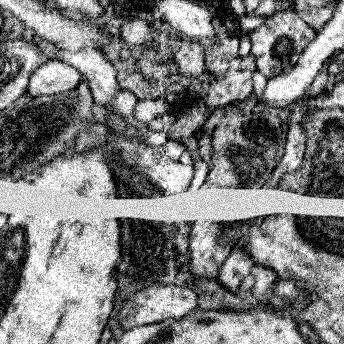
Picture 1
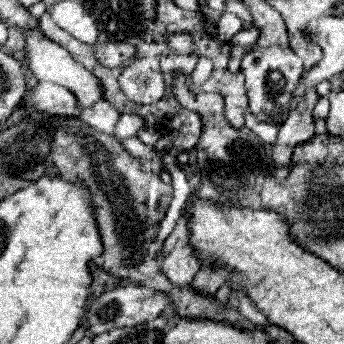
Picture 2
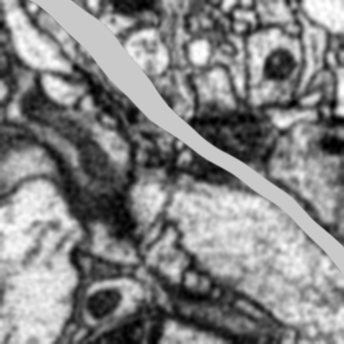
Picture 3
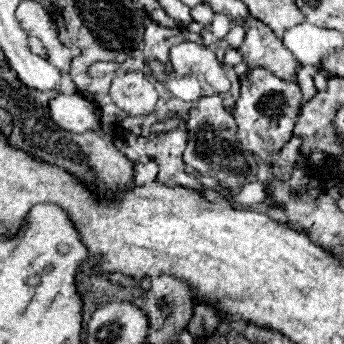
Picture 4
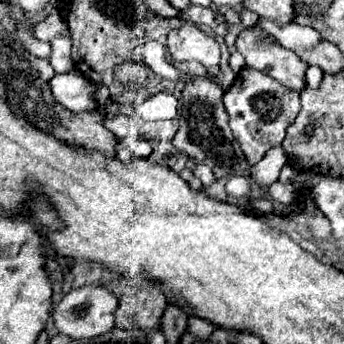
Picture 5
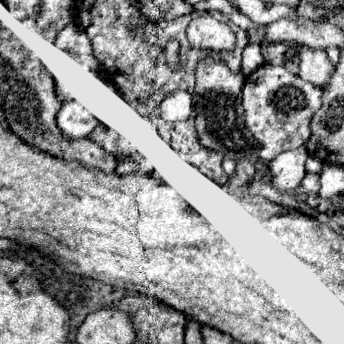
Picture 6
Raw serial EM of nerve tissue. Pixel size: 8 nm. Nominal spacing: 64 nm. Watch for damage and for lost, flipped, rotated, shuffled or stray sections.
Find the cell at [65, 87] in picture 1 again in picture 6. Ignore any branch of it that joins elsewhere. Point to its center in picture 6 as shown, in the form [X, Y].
[78, 118]

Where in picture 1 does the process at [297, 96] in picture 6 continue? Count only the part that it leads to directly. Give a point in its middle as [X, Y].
[278, 44]

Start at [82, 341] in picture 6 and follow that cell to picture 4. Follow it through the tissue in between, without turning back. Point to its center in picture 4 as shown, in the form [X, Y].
[120, 328]

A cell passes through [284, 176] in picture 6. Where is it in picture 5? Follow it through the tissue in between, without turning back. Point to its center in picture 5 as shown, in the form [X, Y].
[267, 173]

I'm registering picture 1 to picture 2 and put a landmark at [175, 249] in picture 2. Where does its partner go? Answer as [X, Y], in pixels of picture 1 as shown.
[193, 252]

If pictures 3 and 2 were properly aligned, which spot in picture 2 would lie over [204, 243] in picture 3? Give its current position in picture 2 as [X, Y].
[210, 254]

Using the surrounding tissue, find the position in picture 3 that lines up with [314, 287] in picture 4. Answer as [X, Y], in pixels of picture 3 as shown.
[305, 268]

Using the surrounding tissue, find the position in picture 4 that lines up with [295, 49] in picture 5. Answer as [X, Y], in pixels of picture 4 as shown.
[296, 51]

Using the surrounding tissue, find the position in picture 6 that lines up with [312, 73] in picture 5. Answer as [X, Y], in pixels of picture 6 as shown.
[330, 58]

